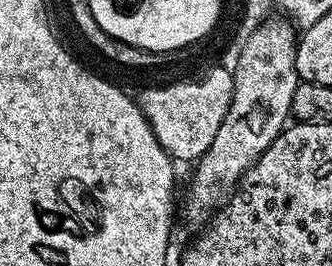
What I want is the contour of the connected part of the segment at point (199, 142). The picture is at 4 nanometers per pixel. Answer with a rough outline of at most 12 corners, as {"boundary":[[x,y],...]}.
{"boundary":[[232,74],[148,93],[140,109],[173,162],[214,143]]}

